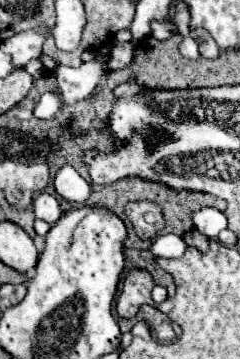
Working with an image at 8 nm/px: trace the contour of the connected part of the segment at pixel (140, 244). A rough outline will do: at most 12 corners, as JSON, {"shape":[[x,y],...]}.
{"shape":[[129,226],[127,248],[147,250],[151,248],[153,240],[141,240]]}

